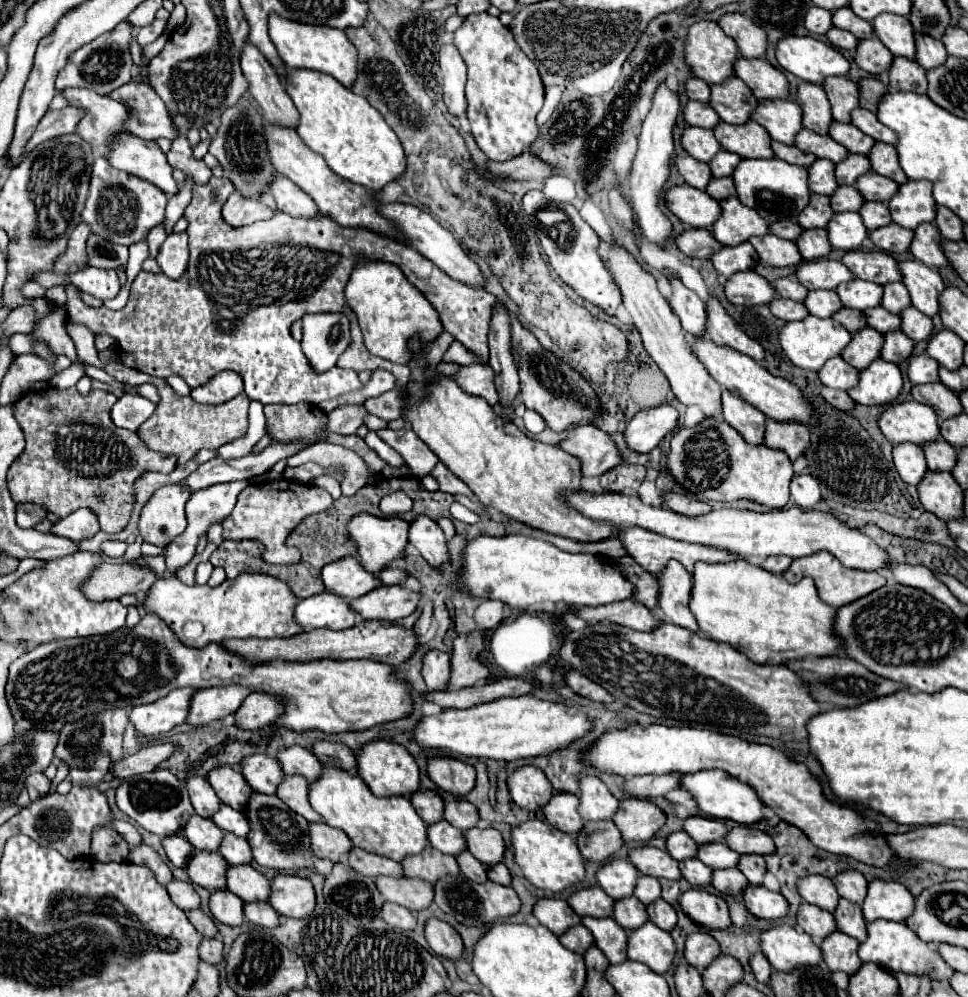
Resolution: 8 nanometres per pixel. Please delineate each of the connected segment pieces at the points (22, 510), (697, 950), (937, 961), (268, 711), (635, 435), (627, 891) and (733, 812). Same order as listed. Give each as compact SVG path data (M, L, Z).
M20 503L16 507L16 525L18 527L34 527L36 523L40 523L46 517L48 509L34 505L34 503Z
M690 933L686 937L684 943L684 959L694 965L698 971L702 971L704 967L710 965L710 961L714 961L714 957L720 955L720 945L714 937L710 937L708 933Z
M872 921L868 923L868 937L858 945L858 957L868 963L876 963L886 971L892 973L914 973L914 975L928 975L938 981L950 981L952 969L946 965L946 961L940 957L934 943L922 941L906 923L894 923L894 921Z
M252 693L236 711L236 725L242 729L260 729L282 717L282 701L274 701L268 693Z
M672 405L638 411L624 431L626 443L636 453L650 453L660 441L678 429L678 411Z
M612 859L598 869L596 879L598 879L598 885L612 899L622 899L622 897L628 897L634 893L634 887L638 881L638 871L630 861Z
M712 769L712 771L698 771L692 775L680 775L680 777L682 777L682 787L686 787L694 795L704 815L712 815L716 819L730 819L742 825L754 825L764 819L764 813L762 813L764 803L754 793L754 789L738 781L736 777L730 777L726 771Z

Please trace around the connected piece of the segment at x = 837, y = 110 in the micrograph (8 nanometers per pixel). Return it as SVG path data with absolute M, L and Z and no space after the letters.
M826 77L822 83L832 105L832 119L850 123L850 111L858 107L858 87L848 77Z

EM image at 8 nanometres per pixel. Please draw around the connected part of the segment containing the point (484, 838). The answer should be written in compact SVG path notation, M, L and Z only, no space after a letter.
M472 827L470 831L464 831L464 839L466 839L466 847L468 851L484 865L494 865L500 863L504 859L504 841L500 831L488 827L488 829L476 829Z

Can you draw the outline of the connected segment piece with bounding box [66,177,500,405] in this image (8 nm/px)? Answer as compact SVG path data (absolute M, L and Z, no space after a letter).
M212 177L206 185L194 185L192 203L188 211L188 233L190 233L190 263L180 281L172 281L166 275L154 275L140 271L132 283L130 299L124 309L110 311L106 307L88 309L78 295L78 289L70 285L68 295L68 319L72 323L82 323L94 333L112 335L120 341L120 349L132 353L138 363L138 371L168 377L180 375L190 387L200 387L216 373L230 369L242 375L246 385L246 395L264 405L268 403L322 403L344 395L352 389L360 389L362 383L354 371L340 367L328 369L326 373L314 373L310 361L302 353L302 345L290 335L290 325L296 319L302 319L306 313L324 313L324 311L342 311L346 307L344 289L354 269L354 259L350 251L358 251L358 259L386 261L398 265L404 277L422 291L422 295L434 305L440 313L444 331L448 331L456 341L460 341L470 353L478 357L480 365L488 365L488 331L490 317L494 307L500 303L494 295L484 289L472 289L458 281L452 281L444 271L440 271L432 261L422 257L414 247L402 245L388 237L378 237L366 229L346 229L334 223L330 217L322 215L320 221L294 219L286 213L274 213L268 221L252 223L250 227L230 227L222 221L222 205L230 193L234 193L232 183L226 177Z

